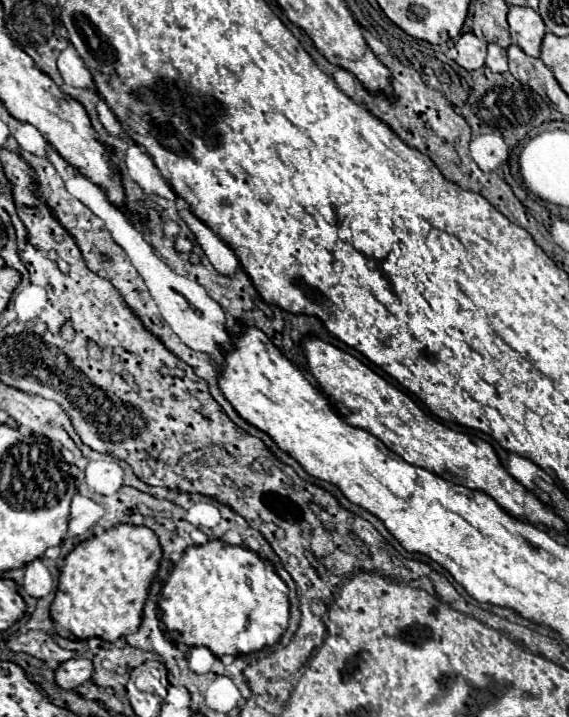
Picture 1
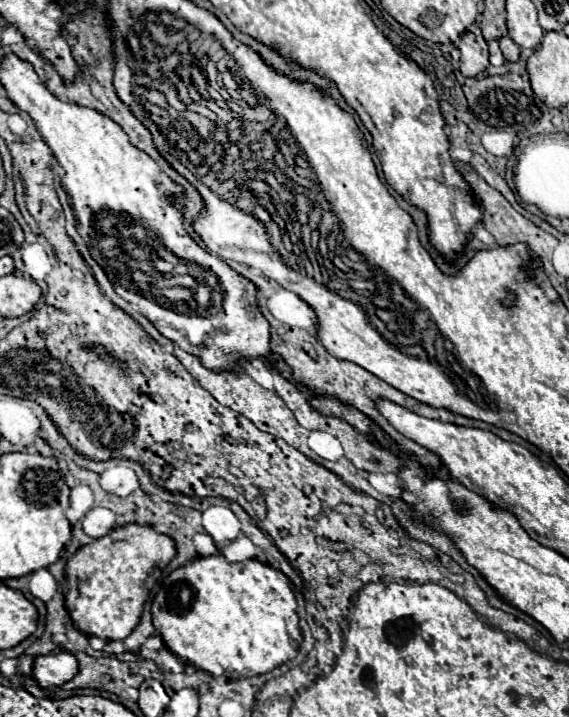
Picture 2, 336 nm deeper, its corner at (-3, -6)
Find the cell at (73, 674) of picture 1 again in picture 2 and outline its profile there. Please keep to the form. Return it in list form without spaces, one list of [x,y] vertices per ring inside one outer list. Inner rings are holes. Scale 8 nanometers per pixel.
[[[58,652],[58,654],[36,656],[32,674],[42,688],[52,688],[52,686],[62,686],[64,682],[72,680],[72,676],[76,676],[76,668],[78,664],[72,654]]]

